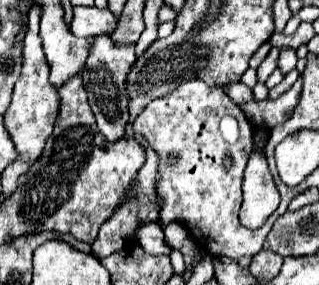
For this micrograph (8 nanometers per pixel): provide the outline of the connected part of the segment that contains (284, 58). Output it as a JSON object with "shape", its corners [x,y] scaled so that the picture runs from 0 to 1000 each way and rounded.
{"shape":[[[881,168],[875,175],[875,239],[881,239],[887,260],[918,246],[925,218],[931,218],[931,189],[925,189],[918,168]]]}

